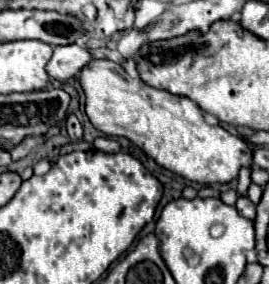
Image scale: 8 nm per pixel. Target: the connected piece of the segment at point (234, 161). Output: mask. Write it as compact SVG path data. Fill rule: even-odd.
M95 59L95 61L87 63L83 67L83 71L79 73L79 81L87 95L85 113L101 133L131 139L149 157L153 157L161 167L165 167L189 181L201 183L201 185L215 185L215 183L223 185L223 183L235 181L239 177L241 167L249 167L249 169L253 167L253 147L247 141L243 141L241 137L225 131L221 125L217 125L217 127L207 125L201 117L201 109L191 99L171 95L169 91L153 89L153 87L141 83L139 77L131 79L121 65L107 61L107 59L103 59L103 61Z

